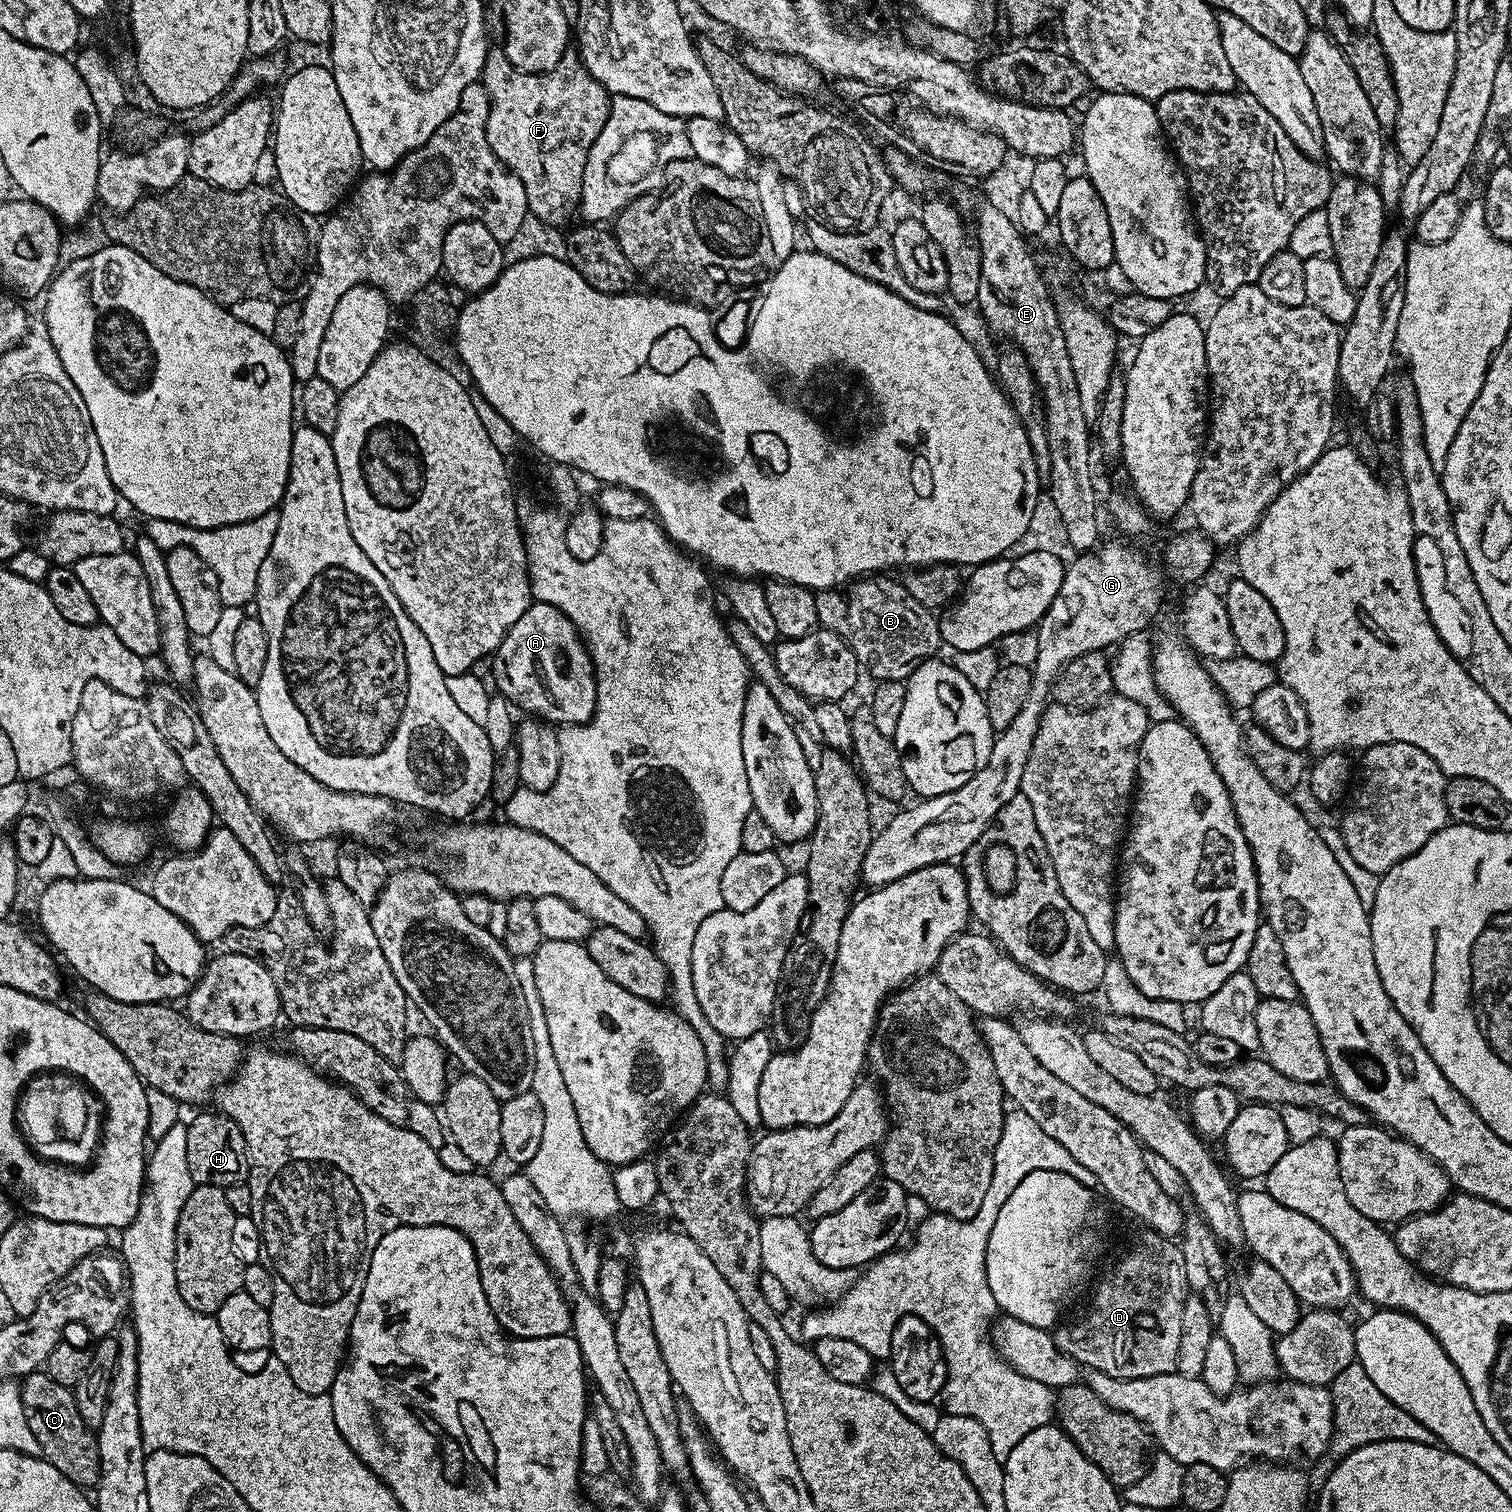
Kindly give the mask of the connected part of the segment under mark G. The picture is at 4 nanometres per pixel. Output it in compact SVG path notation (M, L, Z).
M1108 544L1095 550L1080 554L1065 567L1061 589L1058 590L1056 616L1060 616L1060 632L1056 632L1056 640L1052 640L1052 616L1044 616L1040 623L1044 626L1044 636L1034 636L1034 654L1040 660L1034 664L1034 682L1030 686L1030 694L1026 702L1022 702L1022 710L1018 710L1018 718L1010 722L1006 730L1002 730L992 741L990 758L982 770L972 773L970 782L963 784L958 790L947 792L941 796L929 796L921 799L920 804L900 812L884 829L877 831L868 844L866 854L862 858L859 879L872 888L881 888L895 880L901 880L919 868L931 864L947 864L955 861L955 856L963 857L970 850L978 837L987 830L987 826L1000 810L1020 792L1022 770L1026 770L1026 758L1030 758L1030 746L1040 725L1040 716L1049 703L1050 696L1044 692L1044 680L1048 676L1059 676L1061 668L1066 667L1074 658L1087 652L1104 652L1111 644L1119 645L1136 633L1143 633L1148 623L1156 616L1160 603L1164 600L1164 588L1160 585L1160 576L1156 568L1140 552L1127 548L1124 544Z

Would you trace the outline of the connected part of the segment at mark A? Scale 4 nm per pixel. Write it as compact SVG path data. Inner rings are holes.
M539 602L529 604L526 614L522 614L522 618L518 618L518 622L514 622L504 635L492 662L492 672L496 675L495 691L510 705L520 707L524 714L531 714L553 726L586 724L591 720L596 709L596 672L592 668L592 656L562 610Z

